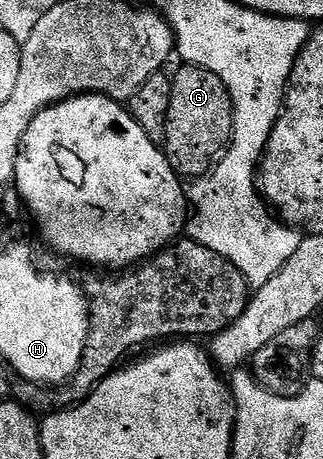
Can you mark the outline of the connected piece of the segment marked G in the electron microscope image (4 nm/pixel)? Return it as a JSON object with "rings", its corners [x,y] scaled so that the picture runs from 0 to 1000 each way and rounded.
{"rings":[[[607,139],[557,150],[554,159],[529,166],[529,211],[498,320],[557,388],[613,388],[653,373],[672,342],[700,325],[715,281],[728,277],[728,246],[715,240],[709,205],[672,161],[644,148],[613,148]]]}

